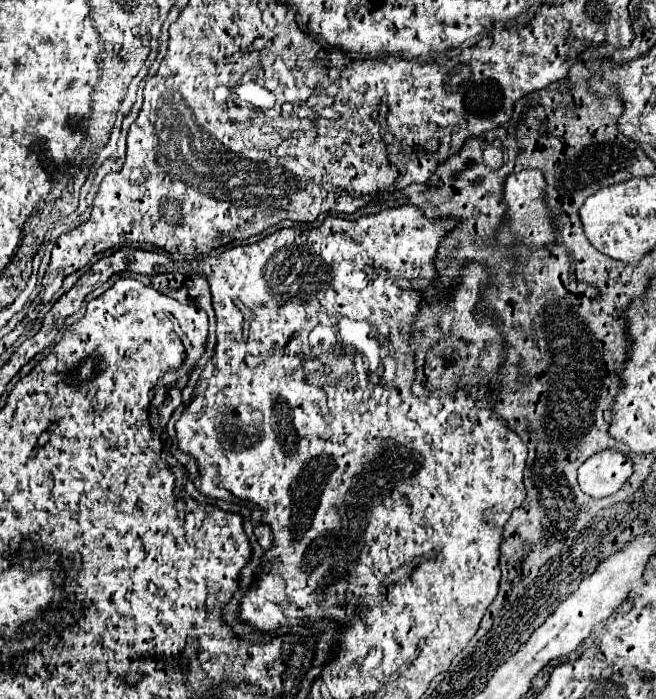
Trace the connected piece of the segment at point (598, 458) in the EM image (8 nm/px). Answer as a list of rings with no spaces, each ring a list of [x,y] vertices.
[[[600,451],[578,467],[578,485],[590,497],[608,497],[632,475],[632,461],[618,451]]]

